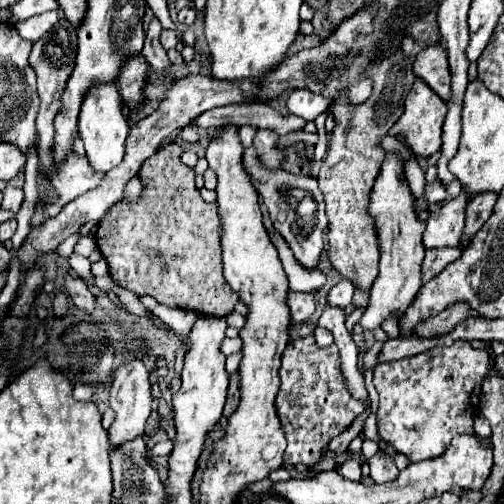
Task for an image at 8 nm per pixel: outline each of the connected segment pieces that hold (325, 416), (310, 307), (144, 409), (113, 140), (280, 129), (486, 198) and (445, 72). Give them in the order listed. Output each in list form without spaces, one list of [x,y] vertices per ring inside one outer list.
[[[313,334],[287,344],[279,368],[281,386],[275,398],[275,410],[287,440],[287,450],[283,454],[285,464],[315,464],[321,458],[323,446],[331,438],[339,436],[361,412],[365,412],[365,406],[349,396],[339,364],[337,346],[331,344],[321,348],[317,346]]]
[[[289,290],[287,306],[291,310],[289,328],[293,324],[297,324],[297,322],[305,322],[315,312],[315,300],[313,300],[313,294],[309,294],[309,292],[293,292],[293,290]]]
[[[125,358],[121,368],[115,374],[113,386],[111,386],[111,394],[109,394],[109,402],[111,408],[115,410],[115,422],[109,428],[109,442],[111,448],[119,448],[121,444],[135,440],[139,436],[145,434],[145,422],[151,414],[151,382],[149,382],[149,374],[143,366],[141,360],[135,358]]]
[[[97,84],[97,88],[89,88],[89,92],[85,92],[85,102],[81,102],[81,116],[77,120],[77,128],[81,140],[85,142],[89,164],[93,164],[97,172],[109,172],[123,160],[129,124],[127,116],[123,114],[121,96],[115,84]]]
[[[227,104],[221,108],[213,108],[209,112],[203,112],[197,120],[195,126],[199,130],[205,128],[219,128],[219,126],[227,126],[227,124],[235,124],[235,126],[255,126],[255,128],[267,128],[273,130],[277,134],[287,134],[293,130],[303,130],[307,120],[301,120],[299,116],[281,116],[275,108],[271,108],[269,104]]]
[[[483,194],[483,196],[475,196],[467,204],[467,220],[465,220],[465,228],[461,234],[461,248],[467,248],[469,242],[473,240],[473,236],[489,220],[495,200],[497,200],[497,194]]]
[[[431,44],[423,52],[419,52],[413,62],[413,72],[421,80],[425,80],[441,96],[441,100],[449,102],[451,74],[447,64],[447,50],[441,44]]]

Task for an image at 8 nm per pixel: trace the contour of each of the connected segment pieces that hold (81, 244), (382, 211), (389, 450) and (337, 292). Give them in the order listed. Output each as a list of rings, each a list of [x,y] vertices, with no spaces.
[[[81,237],[74,247],[74,252],[88,258],[95,248],[96,242],[94,238]]]
[[[387,154],[381,174],[377,176],[377,182],[371,192],[371,206],[369,214],[375,220],[379,244],[381,244],[381,262],[379,262],[379,276],[373,282],[371,288],[371,298],[369,306],[357,324],[361,330],[373,330],[379,328],[379,324],[395,314],[395,312],[405,312],[409,304],[415,300],[419,288],[423,286],[421,282],[421,262],[425,256],[425,246],[421,242],[421,234],[425,230],[425,224],[417,220],[415,214],[415,198],[409,190],[409,186],[399,178],[403,172],[403,160],[397,158],[395,154]]]
[[[385,446],[381,448],[381,456],[375,454],[371,460],[369,460],[369,468],[371,468],[371,478],[373,482],[377,484],[385,484],[385,482],[393,482],[399,474],[395,462],[393,462],[393,456],[397,454],[397,450],[393,446]]]
[[[341,280],[339,284],[335,284],[335,286],[329,290],[329,294],[327,294],[327,304],[345,308],[345,306],[351,304],[353,292],[355,292],[353,282],[349,282],[349,280]]]

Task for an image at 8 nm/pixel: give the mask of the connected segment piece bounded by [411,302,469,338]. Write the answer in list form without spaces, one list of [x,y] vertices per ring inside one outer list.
[[[457,302],[457,304],[449,306],[447,310],[439,312],[437,316],[431,316],[429,320],[421,320],[421,324],[417,324],[411,334],[417,334],[421,338],[431,338],[431,336],[437,336],[437,334],[445,334],[455,324],[465,320],[467,316],[469,316],[469,304]]]

